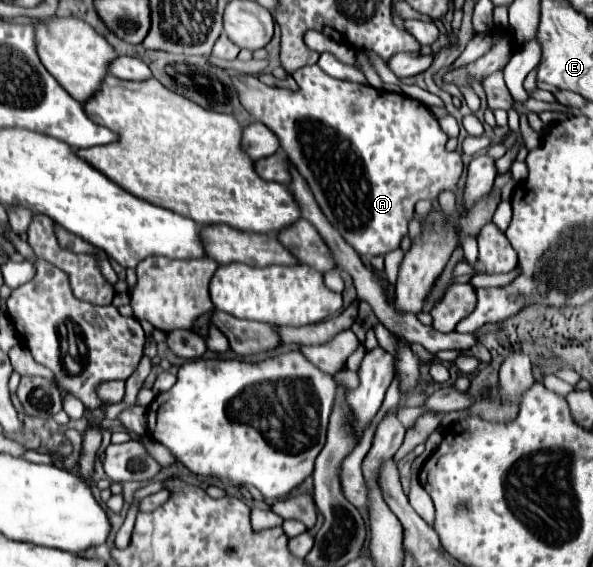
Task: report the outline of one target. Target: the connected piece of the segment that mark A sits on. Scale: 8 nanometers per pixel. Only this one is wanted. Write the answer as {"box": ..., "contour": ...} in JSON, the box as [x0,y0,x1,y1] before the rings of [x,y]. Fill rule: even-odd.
{"box":[232,65,460,257],"contour":[[[318,65],[302,67],[292,77],[300,85],[296,93],[264,85],[244,73],[232,81],[242,107],[278,137],[280,149],[306,179],[320,209],[346,243],[364,257],[398,249],[416,201],[436,199],[442,189],[458,191],[460,153],[446,151],[448,137],[438,121],[424,103],[408,95],[334,79]]]}

